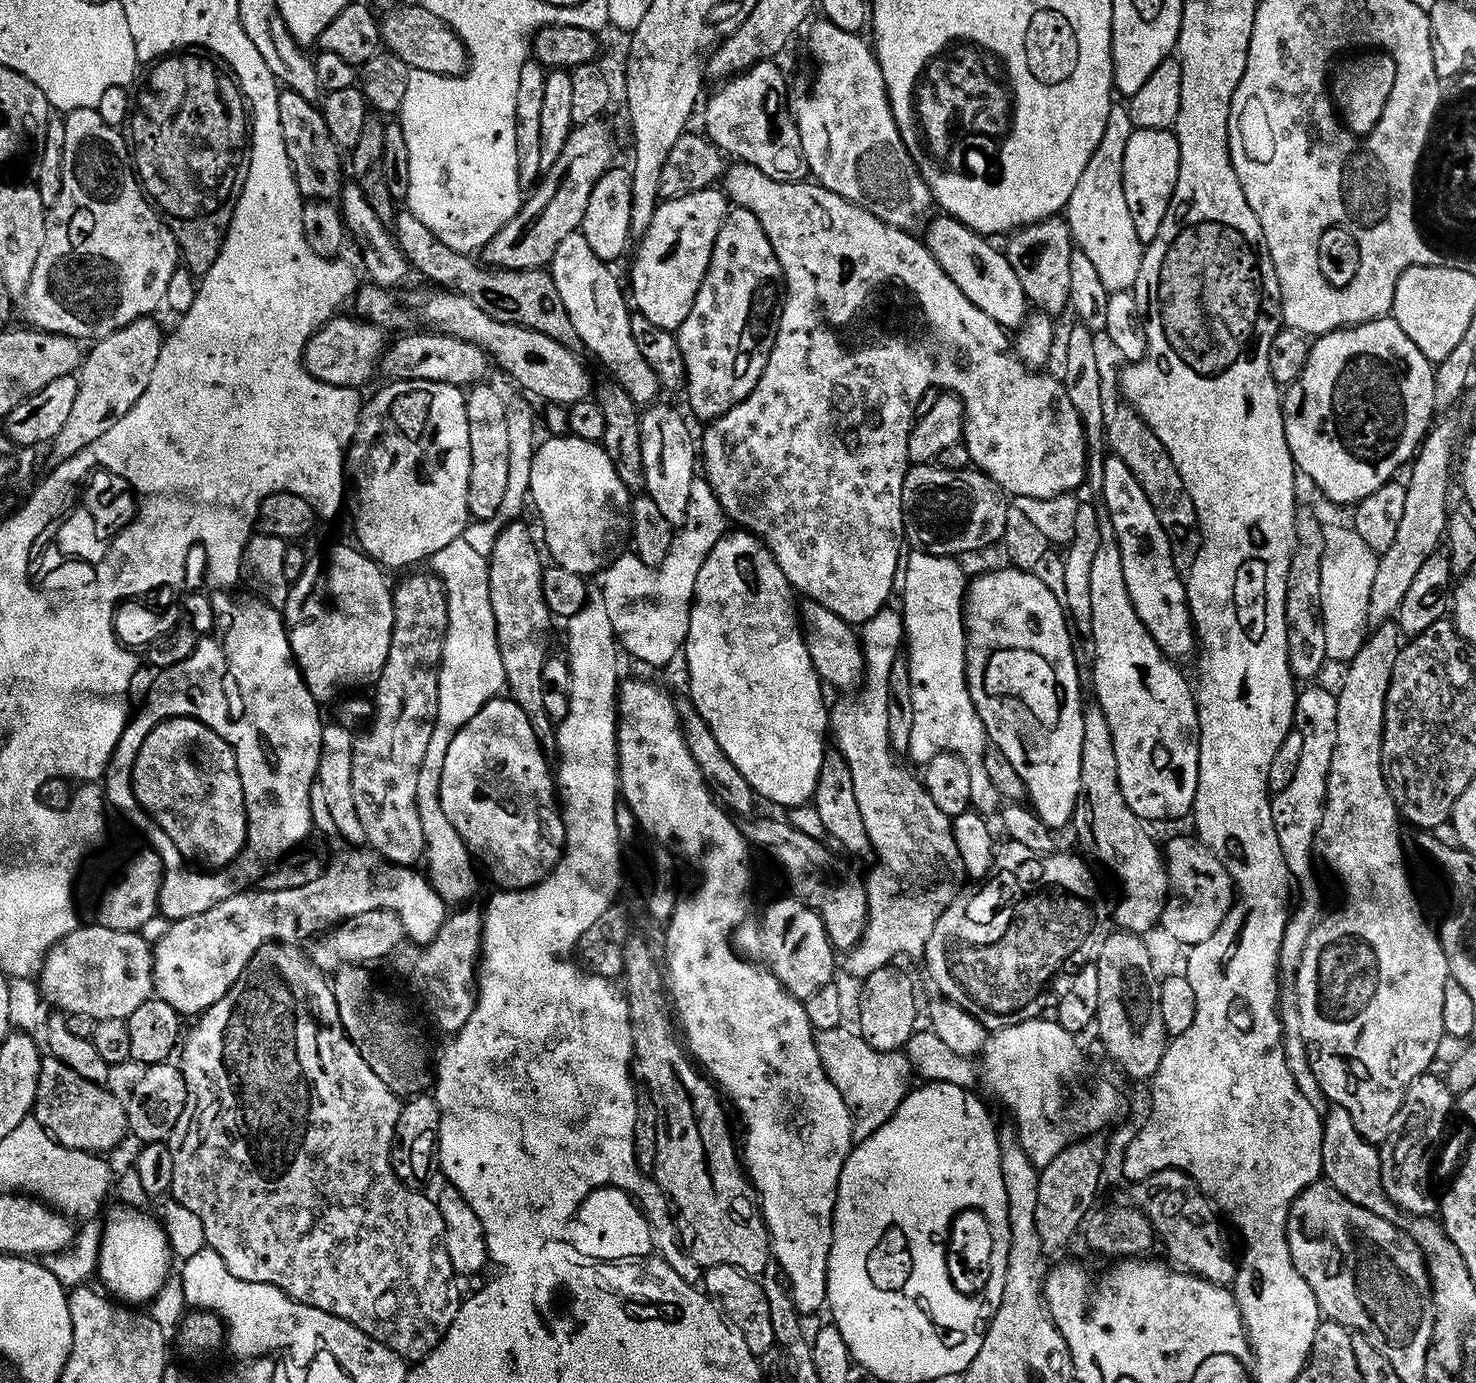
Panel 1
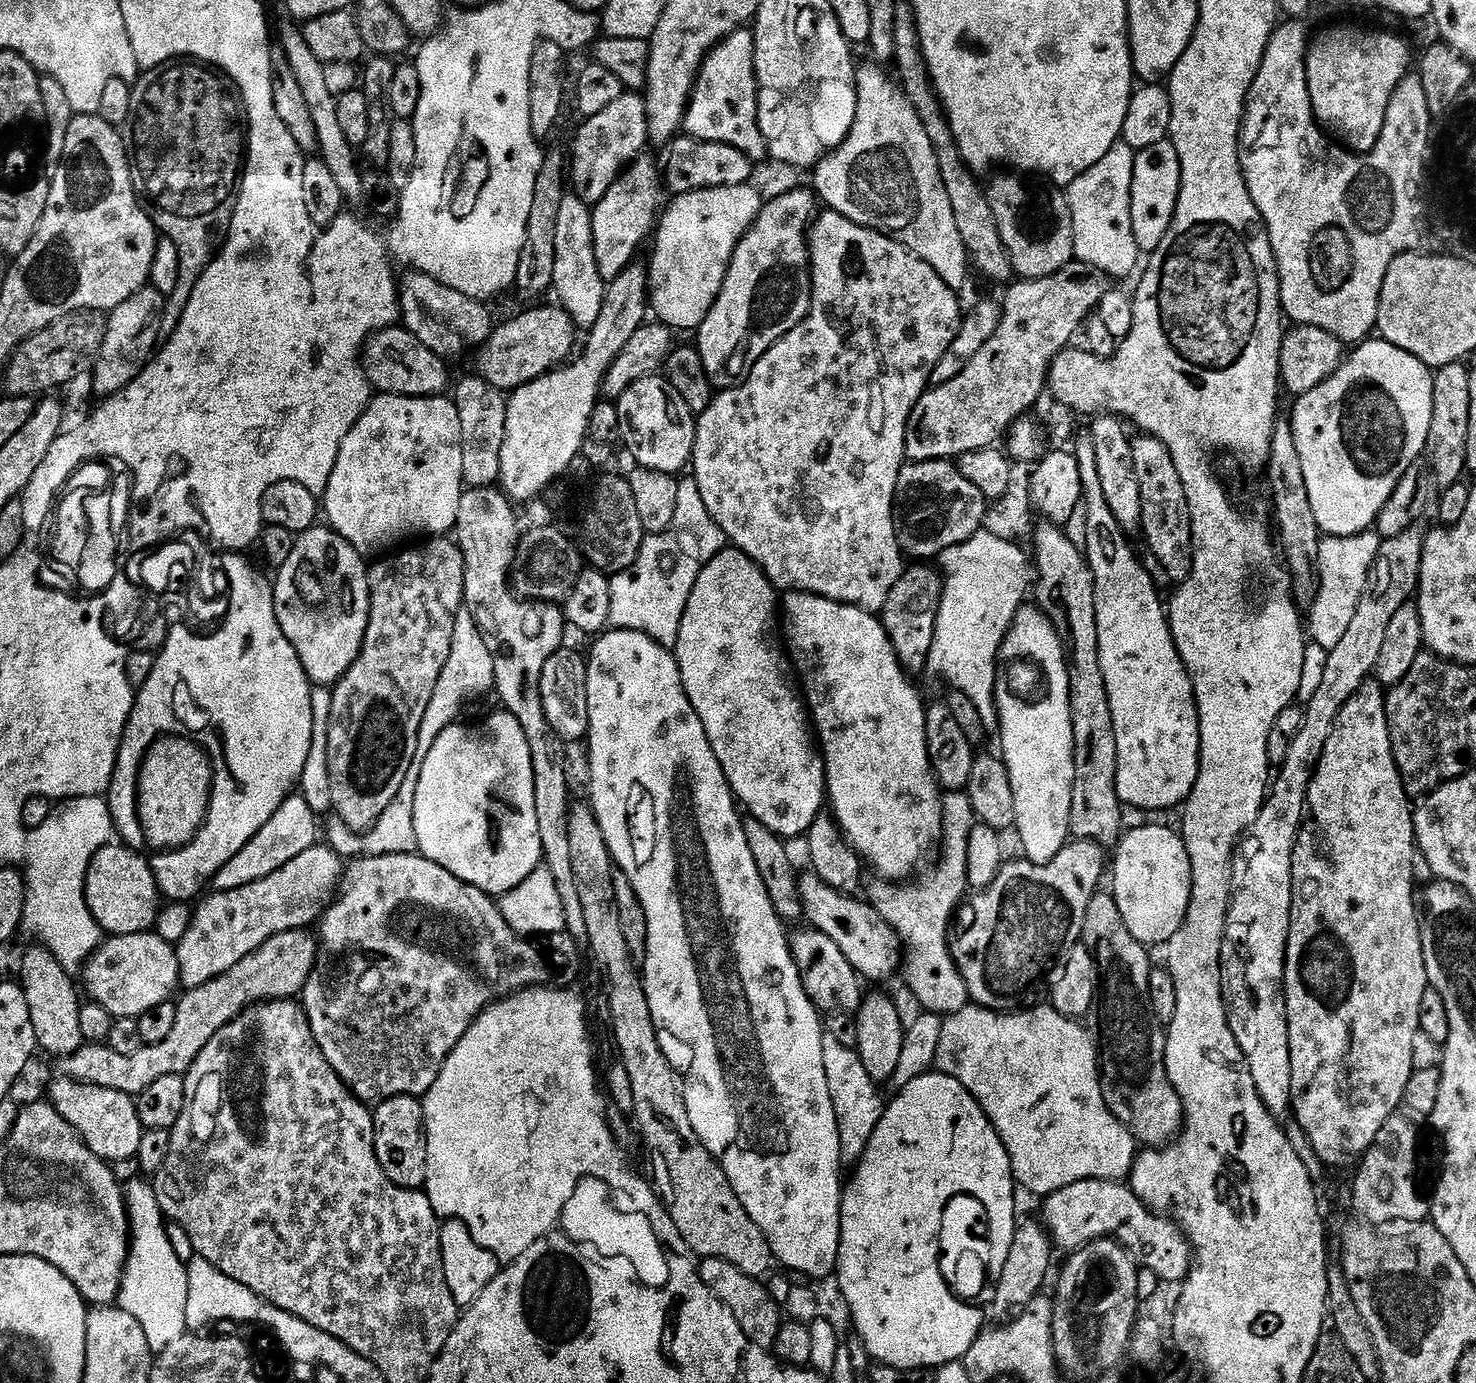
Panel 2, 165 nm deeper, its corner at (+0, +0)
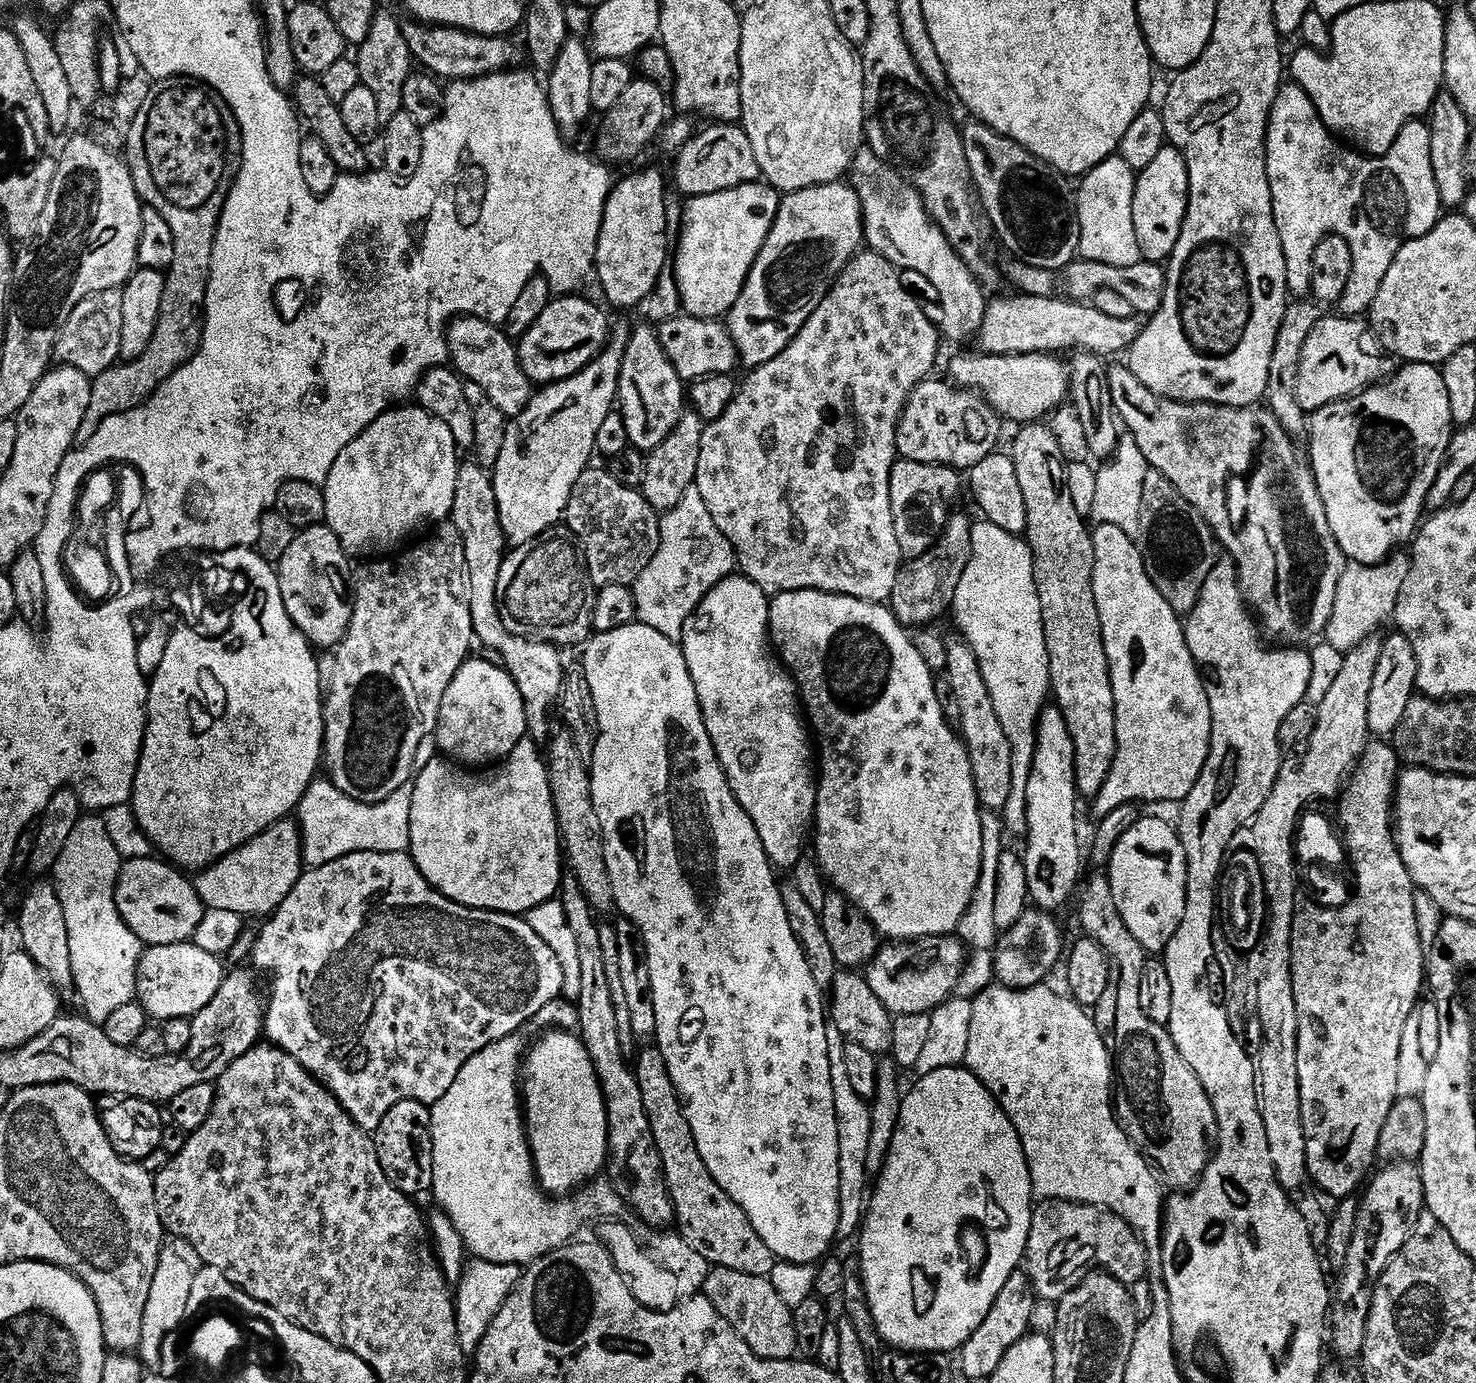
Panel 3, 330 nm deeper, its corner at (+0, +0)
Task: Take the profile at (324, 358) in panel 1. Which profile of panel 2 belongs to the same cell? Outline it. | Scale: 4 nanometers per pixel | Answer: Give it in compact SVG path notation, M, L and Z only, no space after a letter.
M403 326L384 328L369 338L368 343L362 349L362 367L368 375L368 383L380 394L391 394L394 396L439 396L445 391L448 384L448 368L443 359L435 356L414 334L410 334Z

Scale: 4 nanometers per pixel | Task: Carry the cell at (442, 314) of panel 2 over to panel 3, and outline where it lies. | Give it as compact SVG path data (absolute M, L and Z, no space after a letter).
M458 316L448 325L448 355L453 369L467 383L482 386L486 398L502 410L505 418L515 418L531 402L534 385L522 370L520 354L513 337L501 325L491 324L477 316Z

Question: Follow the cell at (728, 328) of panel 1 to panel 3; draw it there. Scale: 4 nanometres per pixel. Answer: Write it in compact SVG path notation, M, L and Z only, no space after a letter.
M848 182L819 184L813 188L803 188L789 192L781 199L774 226L750 270L738 302L728 311L726 327L732 334L736 354L745 369L760 368L766 362L778 358L792 339L806 326L810 314L818 310L822 298L836 284L836 279L844 272L844 267L865 247L864 211L860 196Z

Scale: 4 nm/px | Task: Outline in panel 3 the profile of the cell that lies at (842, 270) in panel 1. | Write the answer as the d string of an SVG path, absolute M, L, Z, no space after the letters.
M861 250L844 267L843 274L836 279L835 286L828 291L826 298L810 314L806 326L770 362L760 368L753 368L748 377L737 387L736 396L726 407L725 413L716 421L705 423L702 434L702 450L698 454L698 474L695 487L710 510L710 518L722 530L722 534L732 543L736 551L739 571L753 580L763 592L779 594L781 592L833 592L836 596L849 596L859 600L873 602L891 601L894 582L902 567L902 557L898 538L894 534L894 510L890 506L890 478L896 465L896 431L900 425L900 415L908 404L908 399L918 384L929 379L932 367L936 364L936 355L940 352L942 333L937 321L924 313L924 308L904 289L900 281L901 273L895 266L878 253Z

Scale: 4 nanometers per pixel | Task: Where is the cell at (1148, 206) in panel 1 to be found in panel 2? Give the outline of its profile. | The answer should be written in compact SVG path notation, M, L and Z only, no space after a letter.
M1171 139L1154 142L1154 146L1146 146L1136 152L1134 178L1132 179L1132 225L1141 253L1151 254L1168 240L1168 231L1172 225L1172 219L1176 213L1178 198L1180 197L1181 178L1182 170L1180 169L1178 150L1174 150Z

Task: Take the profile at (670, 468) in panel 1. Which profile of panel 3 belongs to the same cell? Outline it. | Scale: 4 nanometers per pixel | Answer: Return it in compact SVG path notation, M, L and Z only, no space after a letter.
M648 324L635 325L628 340L626 354L620 375L618 411L624 416L626 434L631 447L645 454L653 452L670 434L686 411L686 384L680 379L668 360L666 350L660 341L660 333Z

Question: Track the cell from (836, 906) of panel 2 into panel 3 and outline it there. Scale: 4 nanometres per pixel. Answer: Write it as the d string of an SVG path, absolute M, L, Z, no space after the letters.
M959 935L927 936L915 942L888 942L879 949L866 968L866 979L878 1002L886 1006L893 1017L928 1014L954 996L968 950Z

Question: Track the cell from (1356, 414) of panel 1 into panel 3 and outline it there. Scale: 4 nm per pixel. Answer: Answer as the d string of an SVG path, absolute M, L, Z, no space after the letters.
M1405 363L1400 367L1397 367L1383 382L1377 382L1371 388L1356 393L1355 396L1347 396L1345 400L1336 400L1333 404L1322 406L1310 416L1310 441L1312 440L1310 463L1312 473L1316 475L1318 490L1322 494L1322 502L1326 506L1326 518L1330 518L1330 530L1334 530L1334 538L1338 538L1338 546L1342 546L1344 555L1349 561L1358 564L1380 564L1387 556L1391 556L1415 537L1425 519L1428 495L1442 470L1445 458L1448 457L1448 447L1454 435L1454 421L1450 414L1450 394L1446 394L1443 371L1435 364Z

